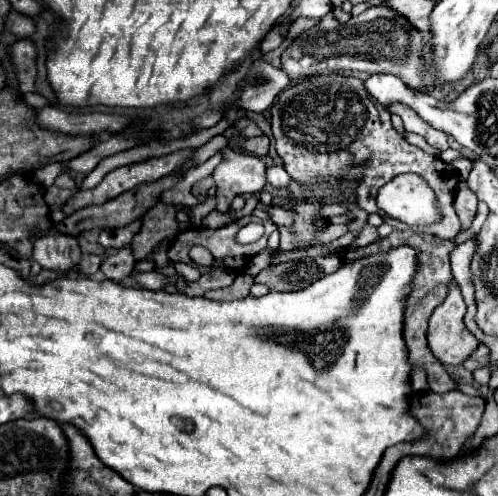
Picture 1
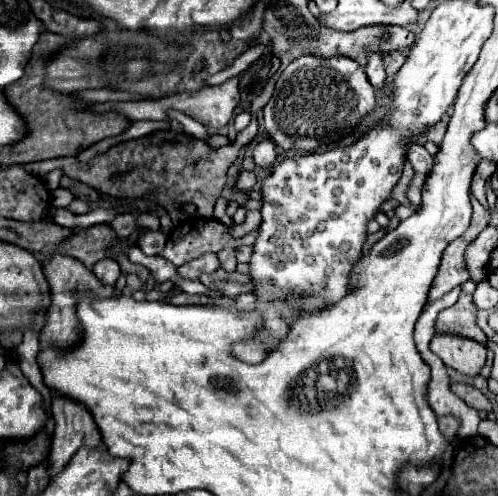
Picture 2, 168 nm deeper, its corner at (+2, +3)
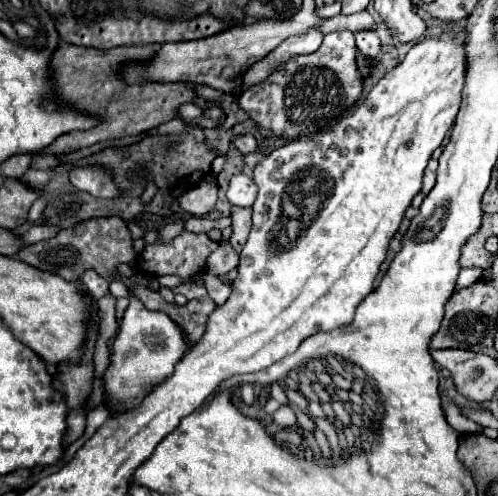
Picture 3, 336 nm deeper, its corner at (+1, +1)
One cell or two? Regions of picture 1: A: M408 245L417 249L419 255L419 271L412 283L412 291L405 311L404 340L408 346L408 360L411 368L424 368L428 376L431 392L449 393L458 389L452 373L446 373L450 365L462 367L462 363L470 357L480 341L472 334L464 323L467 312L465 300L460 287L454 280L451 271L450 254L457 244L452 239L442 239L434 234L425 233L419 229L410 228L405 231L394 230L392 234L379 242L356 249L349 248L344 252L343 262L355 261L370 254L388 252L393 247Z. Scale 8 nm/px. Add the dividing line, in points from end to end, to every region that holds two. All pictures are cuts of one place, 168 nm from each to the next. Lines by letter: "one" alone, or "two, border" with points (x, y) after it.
A: two, border (453, 279), (446, 298), (429, 316), (426, 330), (429, 351), (448, 367)

